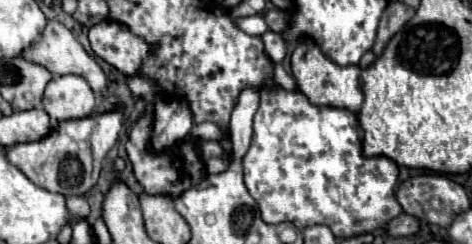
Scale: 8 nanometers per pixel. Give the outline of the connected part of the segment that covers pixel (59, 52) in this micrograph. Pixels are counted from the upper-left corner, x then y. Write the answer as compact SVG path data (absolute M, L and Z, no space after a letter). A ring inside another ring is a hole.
M47 21L47 27L45 31L41 33L41 37L31 43L27 49L23 49L21 57L25 57L27 61L33 61L33 63L39 63L43 67L47 67L47 71L51 71L51 75L81 75L87 79L87 83L91 85L91 89L97 93L97 95L103 95L105 93L105 87L107 87L107 77L105 73L101 71L101 67L95 63L95 59L91 55L85 53L85 49L81 47L81 43L75 39L75 35L65 27L61 25L59 21Z

